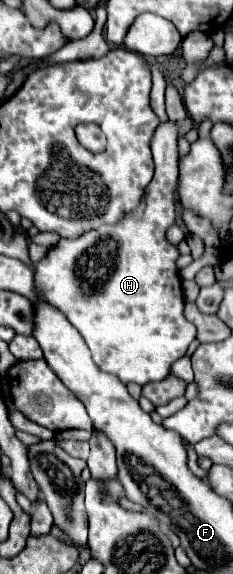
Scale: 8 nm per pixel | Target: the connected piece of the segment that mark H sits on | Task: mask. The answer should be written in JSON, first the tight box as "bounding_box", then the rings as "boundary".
{"bounding_box":[35,120,195,386],"boundary":[[[173,120],[161,122],[151,140],[155,176],[147,186],[141,204],[115,226],[101,226],[75,240],[59,240],[35,266],[35,282],[43,290],[43,298],[59,308],[79,330],[93,354],[95,364],[103,372],[119,376],[125,384],[135,382],[145,386],[149,382],[165,380],[169,376],[171,364],[179,360],[187,352],[187,346],[195,340],[195,326],[183,316],[185,296],[175,266],[179,252],[165,240],[167,228],[175,224],[175,188],[179,176],[177,142],[179,124]]]}

